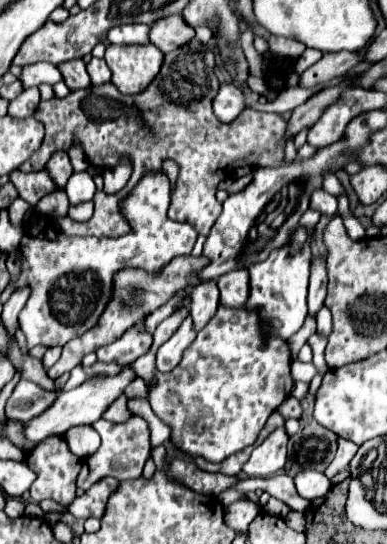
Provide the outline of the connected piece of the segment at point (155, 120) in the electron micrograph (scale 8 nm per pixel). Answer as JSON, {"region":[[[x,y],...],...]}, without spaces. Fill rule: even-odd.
{"region":[[[192,39],[192,41],[184,43],[182,47],[178,47],[176,51],[164,55],[164,61],[162,61],[162,67],[160,67],[156,79],[150,83],[150,87],[146,87],[138,95],[122,95],[112,83],[104,83],[104,85],[96,85],[96,87],[88,87],[88,89],[70,91],[64,99],[52,97],[48,101],[40,101],[34,117],[44,123],[46,137],[42,141],[40,151],[36,151],[26,163],[22,163],[20,169],[26,173],[28,171],[42,171],[54,151],[68,151],[68,147],[74,141],[72,137],[78,137],[82,141],[90,163],[94,167],[100,167],[100,169],[114,167],[118,155],[130,155],[132,167],[134,167],[130,181],[116,194],[96,191],[93,197],[94,215],[90,217],[90,221],[78,223],[78,221],[72,221],[70,217],[58,217],[56,219],[58,229],[66,235],[118,237],[118,235],[124,235],[128,231],[128,223],[119,210],[120,203],[128,196],[128,191],[132,191],[134,183],[138,183],[138,179],[142,177],[144,171],[148,171],[150,167],[160,167],[162,161],[170,157],[180,165],[180,177],[172,189],[168,217],[172,221],[190,223],[200,235],[208,235],[210,227],[214,225],[214,219],[218,219],[218,215],[222,213],[222,203],[218,203],[214,197],[218,183],[228,179],[234,169],[244,167],[244,165],[248,165],[248,167],[256,167],[256,165],[276,167],[276,165],[280,165],[282,157],[284,157],[282,141],[284,141],[284,131],[286,131],[286,121],[280,115],[262,113],[256,109],[246,109],[234,123],[222,123],[212,111],[212,99],[216,97],[218,87],[220,87],[220,81],[214,75],[214,49],[212,49],[212,45],[204,45],[198,39]]]}

